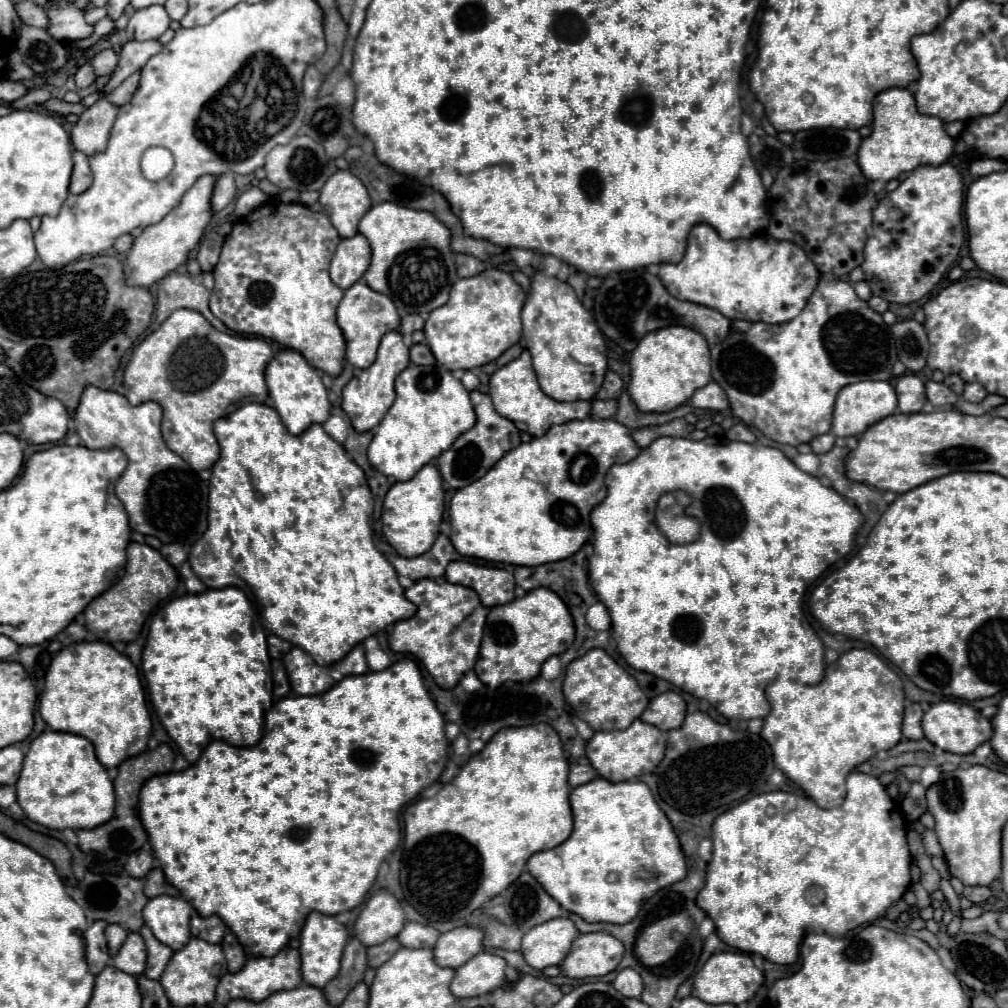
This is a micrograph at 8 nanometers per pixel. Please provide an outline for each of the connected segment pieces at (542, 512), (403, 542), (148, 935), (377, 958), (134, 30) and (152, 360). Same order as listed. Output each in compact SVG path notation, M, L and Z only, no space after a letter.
M573 419L553 425L543 437L533 437L529 443L511 449L485 473L485 477L459 489L449 505L451 543L465 557L477 557L507 565L537 567L551 561L563 561L577 553L591 537L589 513L605 499L605 475L611 465L627 463L641 449L631 437L631 429L615 419Z
M433 463L425 465L417 475L409 481L395 483L383 501L383 535L387 537L389 545L403 557L417 557L431 549L435 543L435 537L439 533L439 523L443 517L443 481L437 473L437 467Z
M143 925L139 933L141 933L141 937L145 939L145 945L147 945L147 967L145 967L143 975L149 977L149 979L159 979L161 973L165 971L169 959L173 957L173 949L169 949L161 941L157 941L147 925Z
M391 937L389 941L385 941L385 943L381 943L381 945L373 945L373 947L369 947L367 949L367 957L369 957L369 967L373 967L373 969L377 969L379 965L383 965L397 949L401 947L401 943L395 939L395 937Z
M149 5L145 9L137 9L127 25L127 37L137 41L149 41L161 37L169 29L169 15L163 5Z
M193 309L175 311L157 331L145 337L135 349L125 367L123 385L125 397L131 405L141 405L147 401L155 401L163 409L161 433L171 451L175 451L181 459L185 459L195 471L211 469L219 457L219 443L213 435L213 423L219 417L225 417L239 409L247 401L265 403L267 401L267 385L265 385L265 367L271 361L273 351L265 339L259 337L235 337L221 333L211 327L211 323Z

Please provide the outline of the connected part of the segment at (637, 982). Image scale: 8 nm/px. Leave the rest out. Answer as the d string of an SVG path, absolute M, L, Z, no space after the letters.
M623 969L617 973L613 987L623 995L623 997L641 997L643 993L643 979L635 969Z

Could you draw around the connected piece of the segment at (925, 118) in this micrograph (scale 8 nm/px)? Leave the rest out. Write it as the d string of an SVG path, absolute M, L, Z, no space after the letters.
M891 87L881 91L873 101L873 115L873 133L863 139L857 151L857 163L867 179L891 181L919 165L941 165L953 155L955 139L947 135L939 117L917 111L915 97L909 89Z

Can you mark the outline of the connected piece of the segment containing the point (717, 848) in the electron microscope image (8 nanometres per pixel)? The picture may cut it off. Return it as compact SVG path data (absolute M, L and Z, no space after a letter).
M859 771L849 773L847 797L845 797L843 805L839 805L839 807L821 809L813 799L801 797L795 793L787 793L787 791L769 791L769 793L753 795L753 797L741 801L739 805L727 809L713 821L711 841L713 841L713 859L707 865L707 879L705 879L705 887L697 895L697 905L715 921L717 935L723 943L727 943L739 951L745 951L745 953L757 953L771 963L781 963L781 965L795 963L799 957L801 939L809 931L827 933L827 935L845 935L847 931L851 931L859 925L865 925L865 923L871 923L871 921L883 917L885 911L903 897L903 893L907 891L907 887L911 883L911 875L909 875L911 853L909 853L909 845L907 845L907 823L905 823L901 811L897 809L897 803L887 795L881 781L873 775L859 773Z

